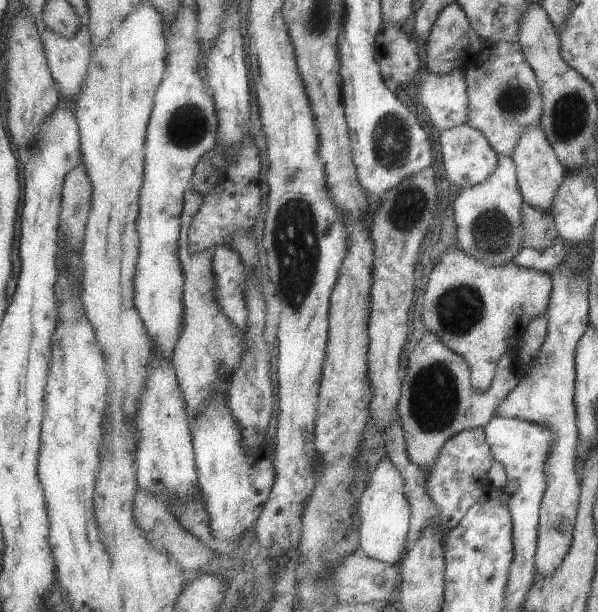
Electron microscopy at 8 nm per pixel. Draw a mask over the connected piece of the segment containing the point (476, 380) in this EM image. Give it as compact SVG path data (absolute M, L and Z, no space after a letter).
M456 244L445 250L441 260L434 265L427 284L427 292L423 295L421 317L424 326L438 337L451 350L465 357L470 366L475 390L490 389L497 364L507 354L510 339L520 335L525 320L532 316L549 313L550 298L554 290L554 280L550 274L519 266L515 262L506 265L486 265L474 256L456 248Z

